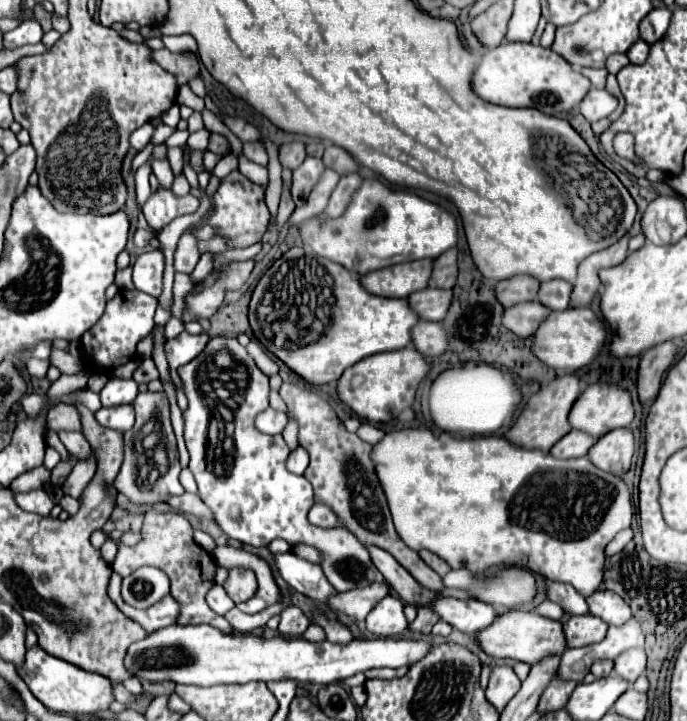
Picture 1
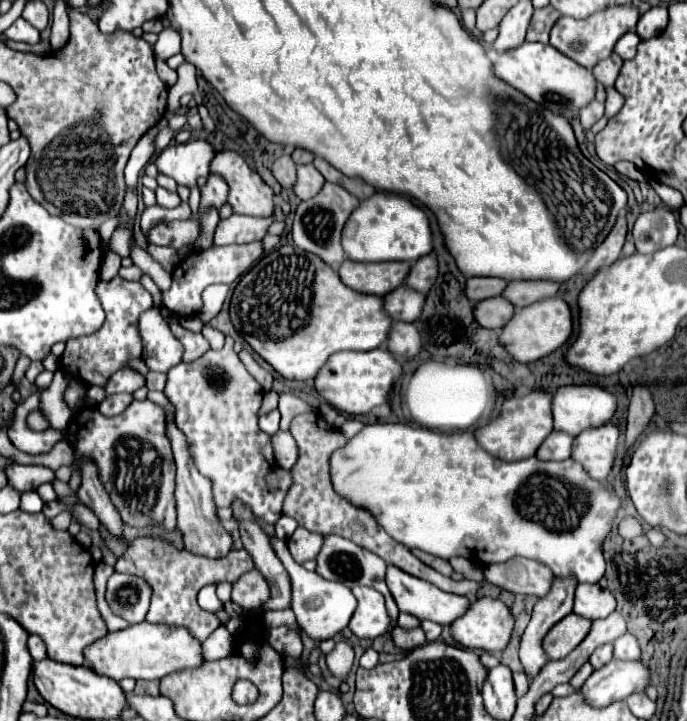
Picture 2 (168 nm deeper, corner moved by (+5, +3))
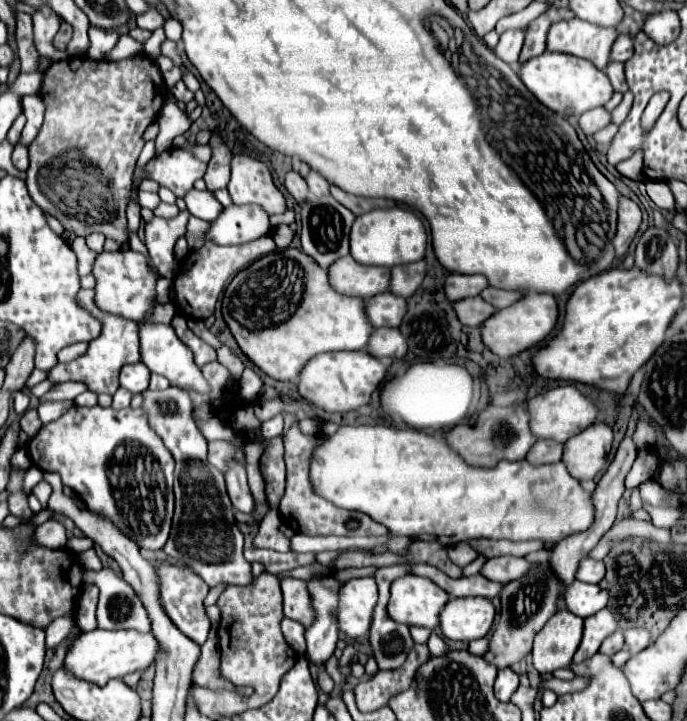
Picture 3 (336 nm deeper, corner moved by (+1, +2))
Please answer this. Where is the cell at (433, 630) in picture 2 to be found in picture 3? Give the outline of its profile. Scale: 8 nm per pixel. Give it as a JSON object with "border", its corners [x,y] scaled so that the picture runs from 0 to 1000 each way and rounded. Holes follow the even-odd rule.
{"border":[[[630,874],[630,877],[627,877],[622,896],[624,896],[627,907],[648,907],[648,904],[651,904],[651,896],[648,896],[645,885],[636,879],[636,874]]]}

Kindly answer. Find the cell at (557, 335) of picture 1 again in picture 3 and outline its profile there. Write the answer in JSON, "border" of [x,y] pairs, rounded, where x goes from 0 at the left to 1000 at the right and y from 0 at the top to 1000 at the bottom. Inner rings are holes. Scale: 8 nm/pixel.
{"border":[[[770,405],[753,422],[747,422],[741,427],[732,427],[732,430],[723,430],[700,452],[703,474],[726,497],[744,497],[744,494],[753,494],[761,485],[770,485],[770,483],[787,477],[808,458],[811,441],[814,441],[814,427],[811,427],[811,416],[802,408]]]}

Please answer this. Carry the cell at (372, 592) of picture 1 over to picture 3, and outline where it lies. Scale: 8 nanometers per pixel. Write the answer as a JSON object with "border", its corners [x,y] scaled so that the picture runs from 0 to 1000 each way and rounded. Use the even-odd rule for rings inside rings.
{"border":[[[488,799],[447,804],[453,840],[459,849],[459,860],[444,874],[447,910],[453,913],[453,918],[473,918],[485,907],[493,888],[488,849],[493,843],[496,813],[499,807]]]}

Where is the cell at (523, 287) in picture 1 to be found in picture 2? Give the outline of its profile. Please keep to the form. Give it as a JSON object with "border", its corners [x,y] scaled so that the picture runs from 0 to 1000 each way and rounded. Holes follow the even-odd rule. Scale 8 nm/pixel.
{"border":[[[683,384],[677,390],[674,406],[683,417],[703,417],[712,412],[729,409],[729,401],[735,401],[738,390],[723,384]]]}

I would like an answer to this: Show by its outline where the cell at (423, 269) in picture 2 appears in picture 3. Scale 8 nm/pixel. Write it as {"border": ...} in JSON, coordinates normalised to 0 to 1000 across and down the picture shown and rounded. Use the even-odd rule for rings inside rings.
{"border":[[[610,361],[610,363],[601,363],[601,366],[572,369],[569,372],[569,397],[566,397],[566,402],[578,411],[595,413],[613,397],[619,380],[622,380],[619,361]]]}

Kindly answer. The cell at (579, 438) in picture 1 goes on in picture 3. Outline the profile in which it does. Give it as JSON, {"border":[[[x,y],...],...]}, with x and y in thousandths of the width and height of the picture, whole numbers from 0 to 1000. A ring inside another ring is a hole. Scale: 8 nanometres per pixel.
{"border":[[[782,610],[776,624],[770,624],[767,638],[776,644],[802,644],[817,641],[820,635],[820,616],[805,610]]]}

